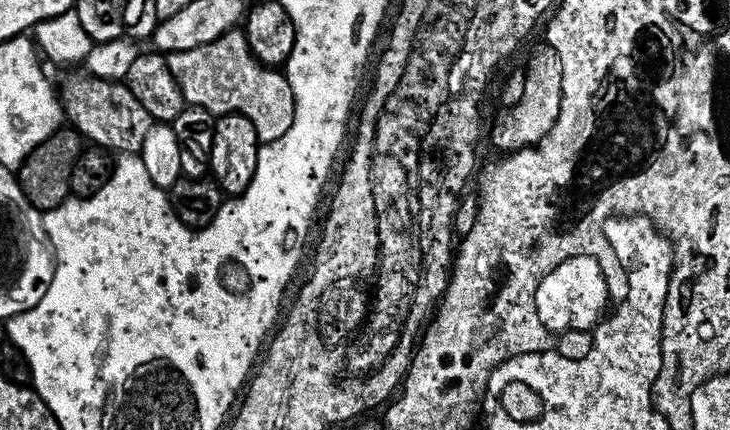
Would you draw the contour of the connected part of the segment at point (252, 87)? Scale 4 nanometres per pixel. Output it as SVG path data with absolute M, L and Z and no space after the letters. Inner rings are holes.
M233 30L224 32L218 38L214 38L205 44L194 46L190 50L178 50L167 53L166 59L170 68L170 74L174 74L174 82L184 95L185 105L194 108L204 108L219 118L227 116L230 112L246 113L249 125L256 124L280 124L285 123L289 115L289 104L292 98L290 82L283 71L272 66L265 66L252 55L248 45L247 35L243 31Z

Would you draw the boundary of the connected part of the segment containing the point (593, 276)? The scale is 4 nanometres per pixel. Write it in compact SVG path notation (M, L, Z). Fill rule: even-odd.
M576 255L562 262L561 268L551 270L541 279L534 294L533 310L536 312L539 308L552 308L548 320L542 318L542 321L553 333L560 334L567 329L587 331L603 317L604 310L600 304L588 303L598 302L606 297L607 284L600 273L599 262L590 255Z

